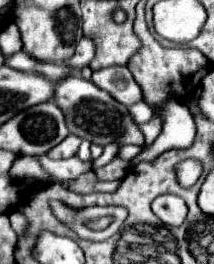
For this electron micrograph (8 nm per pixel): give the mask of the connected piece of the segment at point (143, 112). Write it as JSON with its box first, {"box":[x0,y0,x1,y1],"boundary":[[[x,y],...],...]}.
{"box":[129,101,153,123],"boundary":[[[139,101],[137,105],[131,105],[129,113],[131,113],[135,123],[145,123],[145,121],[149,121],[149,117],[153,117],[153,109],[149,109],[149,105],[145,105],[145,101]]]}

